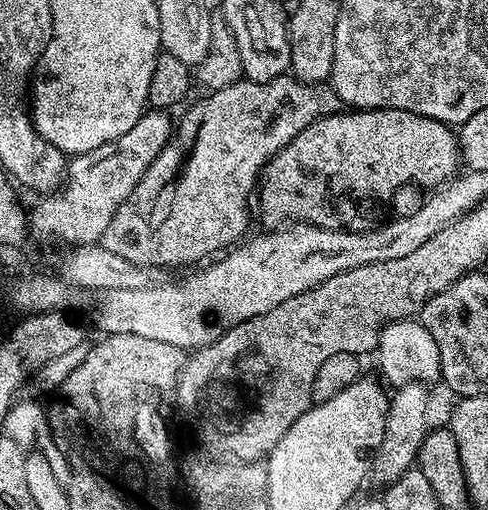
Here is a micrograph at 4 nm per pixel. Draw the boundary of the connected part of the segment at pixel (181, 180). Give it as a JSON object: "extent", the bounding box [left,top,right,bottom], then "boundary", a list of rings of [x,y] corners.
{"extent":[100,75,339,271],"boundary":[[[292,75],[276,77],[267,83],[242,79],[222,89],[214,89],[208,96],[206,101],[195,102],[182,115],[181,121],[179,117],[175,132],[163,151],[159,151],[143,179],[139,179],[135,191],[131,191],[119,211],[115,211],[100,240],[107,251],[115,251],[115,255],[123,255],[123,259],[131,259],[136,265],[154,265],[162,271],[169,271],[172,265],[196,266],[228,250],[250,232],[249,200],[252,197],[254,200],[258,192],[265,164],[301,131],[311,127],[311,123],[339,109],[337,94],[332,88],[324,84],[309,85]]]}

